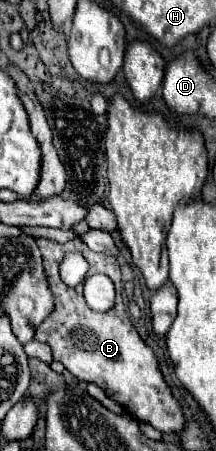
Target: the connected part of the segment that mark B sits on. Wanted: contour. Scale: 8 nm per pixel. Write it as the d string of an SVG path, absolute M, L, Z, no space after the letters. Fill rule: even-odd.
M37 238L39 250L43 254L43 266L47 280L51 284L51 292L55 296L55 310L45 322L35 330L35 340L49 344L53 350L53 360L61 362L75 378L99 384L109 398L119 402L121 406L127 406L125 410L143 422L149 422L153 428L161 432L179 432L183 428L183 412L177 404L177 400L171 396L169 386L165 384L157 358L149 346L139 338L135 326L129 320L127 310L123 308L123 284L117 260L107 254L95 254L81 240L71 240L65 244ZM68 252L83 254L83 258L89 262L89 274L97 272L107 274L115 286L115 304L109 312L97 314L93 312L85 300L83 300L83 286L67 286L59 276L59 266L63 262L63 256Z

